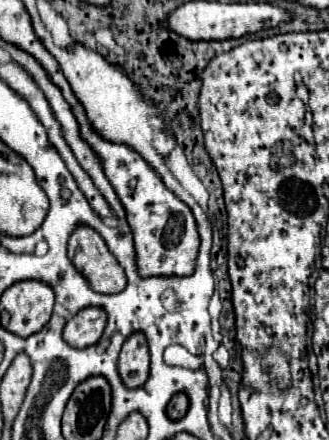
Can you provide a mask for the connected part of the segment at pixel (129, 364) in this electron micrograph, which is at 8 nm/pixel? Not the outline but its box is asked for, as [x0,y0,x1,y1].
[119,331,149,387]

